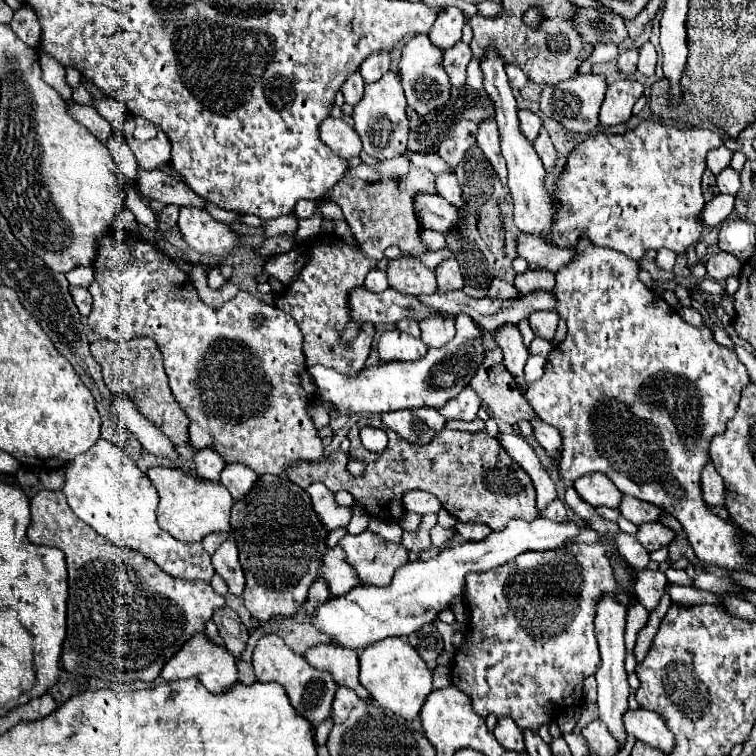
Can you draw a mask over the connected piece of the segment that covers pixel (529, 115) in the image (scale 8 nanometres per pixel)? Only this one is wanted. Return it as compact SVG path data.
M520 110L518 118L520 118L520 130L522 130L522 134L528 140L534 140L534 136L538 136L538 130L542 128L540 118L532 110Z

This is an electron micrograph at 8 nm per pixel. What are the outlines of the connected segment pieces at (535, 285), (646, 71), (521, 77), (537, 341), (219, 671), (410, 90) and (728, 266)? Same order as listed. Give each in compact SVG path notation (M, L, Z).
M526 270L524 274L516 274L514 286L520 294L530 294L536 290L550 292L554 288L554 274L548 270Z
M646 42L640 48L638 72L644 76L654 76L654 72L656 72L656 50L654 50L654 46L650 46L650 42Z
M508 64L508 66L506 66L506 72L508 72L508 78L510 78L510 86L512 86L514 90L520 90L520 88L528 82L526 74L524 74L518 66L514 66L514 64Z
M538 336L530 342L530 348L528 348L528 352L530 352L530 354L544 354L544 356L548 356L548 354L550 354L550 350L552 350L552 344L550 344L548 340L538 338Z
M192 636L184 648L174 654L174 658L168 660L166 668L162 668L160 676L166 680L166 682L172 682L172 680L184 680L184 678L198 678L210 692L214 694L222 694L222 692L228 692L236 680L238 680L238 670L236 670L236 658L222 646L216 646L208 640L208 636Z
M426 34L414 36L404 48L402 48L402 58L400 58L400 68L398 76L408 100L408 106L416 110L420 116L428 114L430 110L442 106L450 98L450 80L448 74L442 68L442 50L436 48Z
M718 252L706 262L706 274L714 280L726 280L728 276L738 276L742 262L726 252Z

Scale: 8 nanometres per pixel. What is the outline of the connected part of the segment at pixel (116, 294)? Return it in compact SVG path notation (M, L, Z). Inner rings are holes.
M114 228L100 236L92 268L94 280L88 286L92 296L92 312L88 314L90 328L108 340L146 336L158 344L170 388L190 418L190 444L196 450L210 448L226 462L246 464L256 474L282 474L296 462L320 460L324 452L322 440L306 414L306 406L314 400L316 388L304 364L302 332L290 314L264 304L250 292L238 292L236 298L220 308L206 306L190 278L180 268L174 268L170 256L124 228ZM256 316L264 318L258 326L254 324Z

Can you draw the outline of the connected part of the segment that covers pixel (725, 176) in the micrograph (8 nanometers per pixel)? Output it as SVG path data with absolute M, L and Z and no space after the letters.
M730 166L724 168L722 172L716 174L716 184L718 184L718 190L722 194L736 194L738 188L740 188L740 176L736 170L732 170Z

